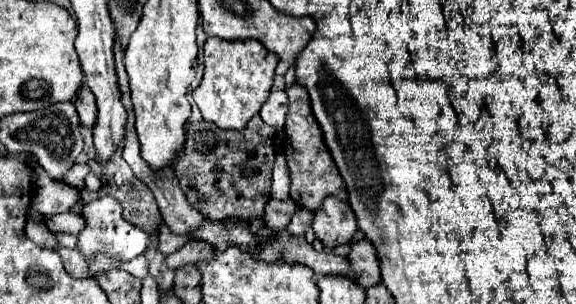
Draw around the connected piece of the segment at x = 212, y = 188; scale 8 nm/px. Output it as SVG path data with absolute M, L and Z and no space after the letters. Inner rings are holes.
M258 114L242 132L220 130L204 120L188 124L186 142L174 160L174 174L188 202L200 214L206 214L206 218L260 218L264 214L266 202L270 200L270 176L276 158L274 136L276 130L262 122Z

